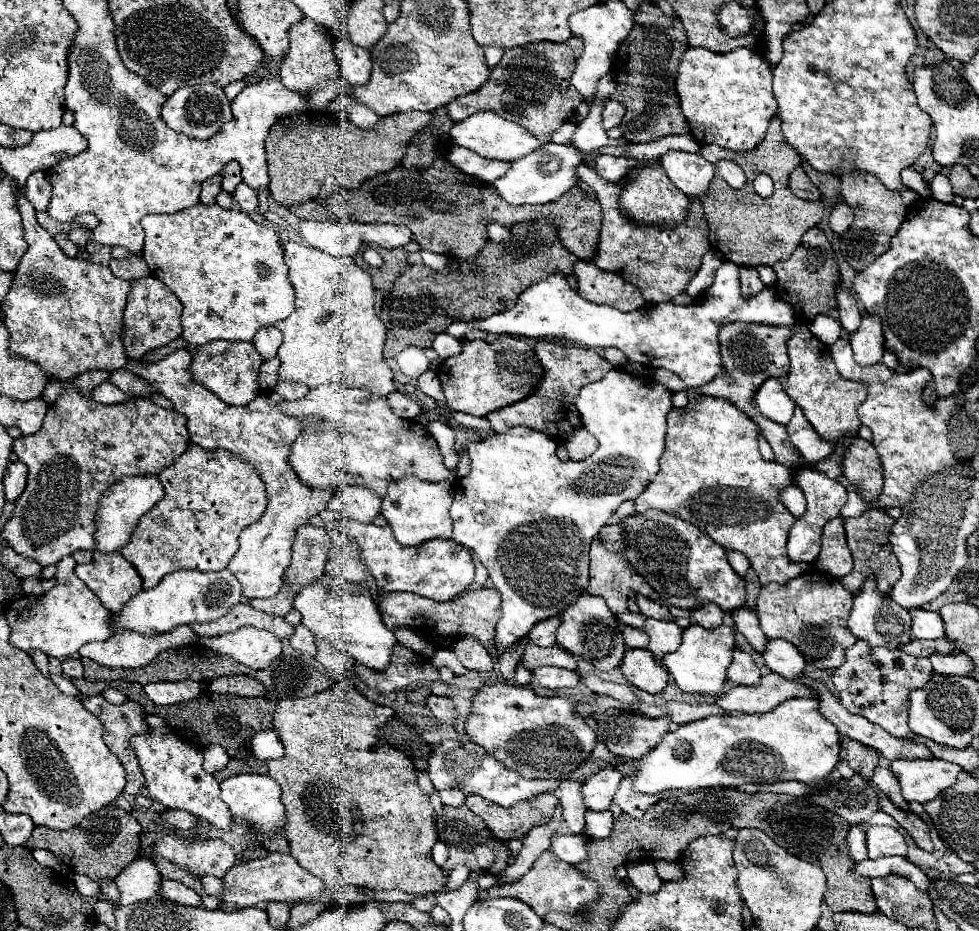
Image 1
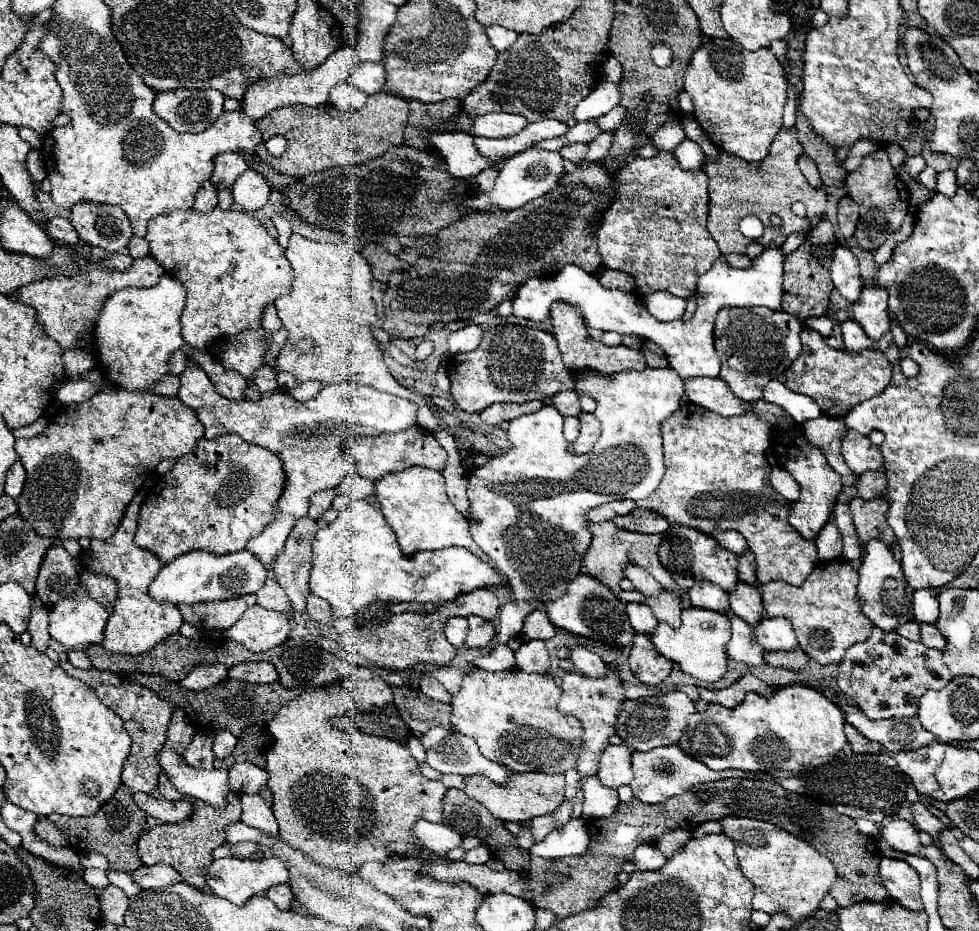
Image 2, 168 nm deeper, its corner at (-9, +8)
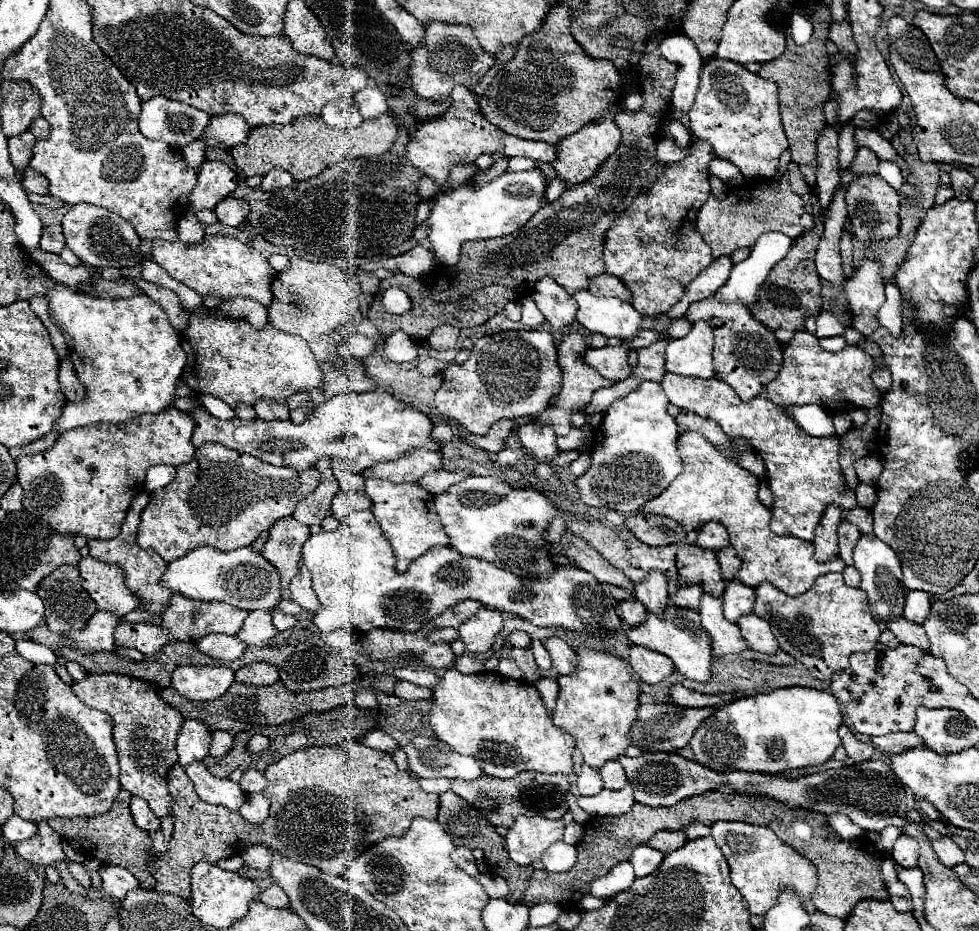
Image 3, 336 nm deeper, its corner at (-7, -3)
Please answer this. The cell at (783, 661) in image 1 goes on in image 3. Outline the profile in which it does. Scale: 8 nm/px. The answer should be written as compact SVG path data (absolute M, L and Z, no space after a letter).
M749 614L749 616L741 616L737 624L751 650L757 650L763 654L777 654L779 646L777 646L777 640L773 638L769 622L765 622L763 618L757 618L755 614Z

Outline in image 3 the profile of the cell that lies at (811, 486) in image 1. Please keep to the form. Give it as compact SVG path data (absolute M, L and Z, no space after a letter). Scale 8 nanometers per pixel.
M665 374L661 382L667 398L681 410L689 410L697 416L715 420L727 436L743 436L763 458L767 468L769 486L775 494L771 506L773 520L771 530L779 536L795 536L801 540L813 540L815 528L831 502L845 500L843 494L843 474L837 462L839 438L815 438L805 434L783 410L767 400L765 396L755 396L749 402L741 402L731 386L711 378L689 378L677 374Z

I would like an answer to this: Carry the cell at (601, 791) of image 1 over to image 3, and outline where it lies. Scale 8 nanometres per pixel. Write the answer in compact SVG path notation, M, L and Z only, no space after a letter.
M619 760L607 762L599 772L603 776L603 782L605 782L605 788L607 790L621 790L627 784L625 770L623 770L623 766L621 766Z

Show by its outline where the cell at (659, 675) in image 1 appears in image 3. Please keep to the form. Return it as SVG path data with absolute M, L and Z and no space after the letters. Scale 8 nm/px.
M631 646L629 664L639 680L645 684L657 684L675 670L673 662L667 656L641 646Z

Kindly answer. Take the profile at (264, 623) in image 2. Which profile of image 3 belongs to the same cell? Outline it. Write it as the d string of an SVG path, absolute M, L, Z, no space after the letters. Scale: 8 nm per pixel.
M253 610L245 618L243 628L239 630L237 638L241 638L241 642L245 642L247 646L263 648L263 646L271 646L271 642L275 640L277 634L279 634L279 630L273 626L271 612Z

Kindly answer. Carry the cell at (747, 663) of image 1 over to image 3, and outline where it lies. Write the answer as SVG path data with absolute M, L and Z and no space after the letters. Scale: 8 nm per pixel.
M703 594L697 612L701 616L703 628L713 638L713 652L717 656L739 654L741 650L747 648L747 642L745 642L739 626L737 624L731 624L723 616L723 602L721 602L721 598Z

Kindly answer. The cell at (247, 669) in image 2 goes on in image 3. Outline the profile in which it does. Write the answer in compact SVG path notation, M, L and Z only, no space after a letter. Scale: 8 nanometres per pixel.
M265 662L247 664L235 672L235 682L249 684L249 686L269 686L277 680L279 680L277 668L271 664L265 664Z

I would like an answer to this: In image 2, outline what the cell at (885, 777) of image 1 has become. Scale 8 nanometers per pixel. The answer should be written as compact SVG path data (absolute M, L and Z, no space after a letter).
M913 785L907 787L907 803L911 805L911 813L913 813L915 825L917 825L921 831L929 833L929 835L933 837L933 841L939 841L939 835L941 835L947 827L945 827L935 815L931 815L931 813L927 811L927 807L919 801L919 793L915 791Z

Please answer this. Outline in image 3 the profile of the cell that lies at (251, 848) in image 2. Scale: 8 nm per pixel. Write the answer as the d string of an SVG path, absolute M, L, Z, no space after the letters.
M255 844L255 846L247 846L243 852L241 852L241 858L247 866L251 868L257 868L257 870L269 870L269 864L271 864L271 854L267 852L267 848Z

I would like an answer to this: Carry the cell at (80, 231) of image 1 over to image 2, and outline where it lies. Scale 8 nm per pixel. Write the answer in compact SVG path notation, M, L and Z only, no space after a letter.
M81 201L71 207L69 215L81 241L103 247L105 251L125 251L133 237L131 221L121 207Z

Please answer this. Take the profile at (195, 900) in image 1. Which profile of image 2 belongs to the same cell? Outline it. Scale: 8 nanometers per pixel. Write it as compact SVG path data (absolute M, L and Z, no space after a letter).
M143 865L135 871L131 871L131 879L133 883L137 883L143 889L159 889L159 887L167 887L171 883L179 883L183 879L179 879L179 875L175 875L175 871L171 871L171 867L163 867L159 865Z

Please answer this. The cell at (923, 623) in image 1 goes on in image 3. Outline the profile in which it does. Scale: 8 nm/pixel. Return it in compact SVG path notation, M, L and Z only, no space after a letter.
M913 590L913 592L907 594L903 616L905 616L909 622L925 624L925 618L929 618L929 610L931 610L931 596L929 596L927 592Z

